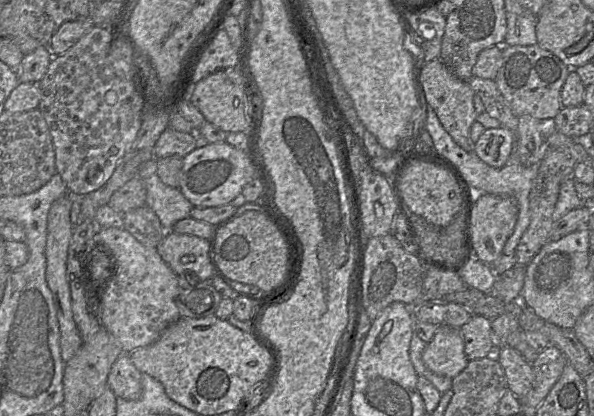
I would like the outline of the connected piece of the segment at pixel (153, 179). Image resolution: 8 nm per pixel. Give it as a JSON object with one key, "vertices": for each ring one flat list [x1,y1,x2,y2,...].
{"vertices":[[152,157,139,169,139,176,146,188,146,206,159,218,165,231,181,219,190,217,194,207,178,188,165,185,157,175,157,159]]}

